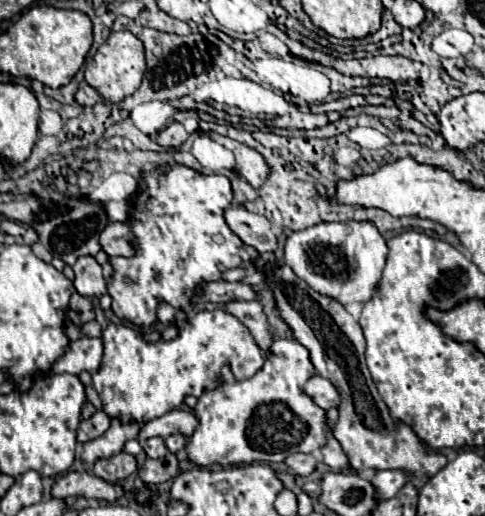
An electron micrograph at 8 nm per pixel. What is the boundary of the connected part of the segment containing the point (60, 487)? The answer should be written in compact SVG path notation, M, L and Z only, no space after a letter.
M70 470L62 476L58 476L56 484L52 486L54 498L66 498L66 496L84 496L84 498L96 498L96 500L116 500L122 494L120 486L106 484L104 480L98 480L96 476L90 476L88 472L76 472Z

